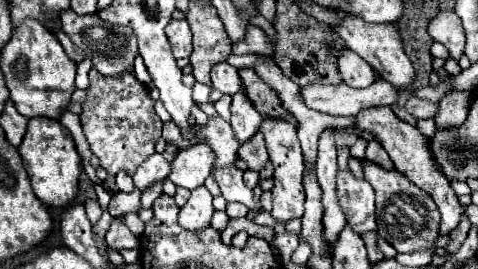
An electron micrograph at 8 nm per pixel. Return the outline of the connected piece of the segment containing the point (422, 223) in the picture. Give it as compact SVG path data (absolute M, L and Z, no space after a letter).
M362 159L364 179L376 191L376 215L378 215L378 235L386 239L398 253L426 251L434 247L440 235L440 213L438 205L426 191L418 189L410 179L406 179L396 169L384 169L368 159Z

